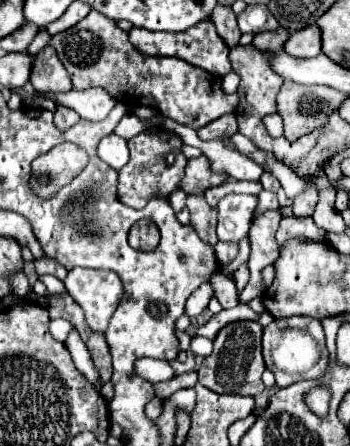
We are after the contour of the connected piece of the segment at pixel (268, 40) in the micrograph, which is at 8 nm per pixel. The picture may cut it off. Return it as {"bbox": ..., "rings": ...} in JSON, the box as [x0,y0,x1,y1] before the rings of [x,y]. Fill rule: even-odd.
{"bbox":[253,28,289,50],"rings":[[[277,28],[277,30],[269,30],[269,32],[259,32],[253,40],[253,46],[257,50],[283,50],[285,42],[289,38],[289,30],[287,28]]]}

